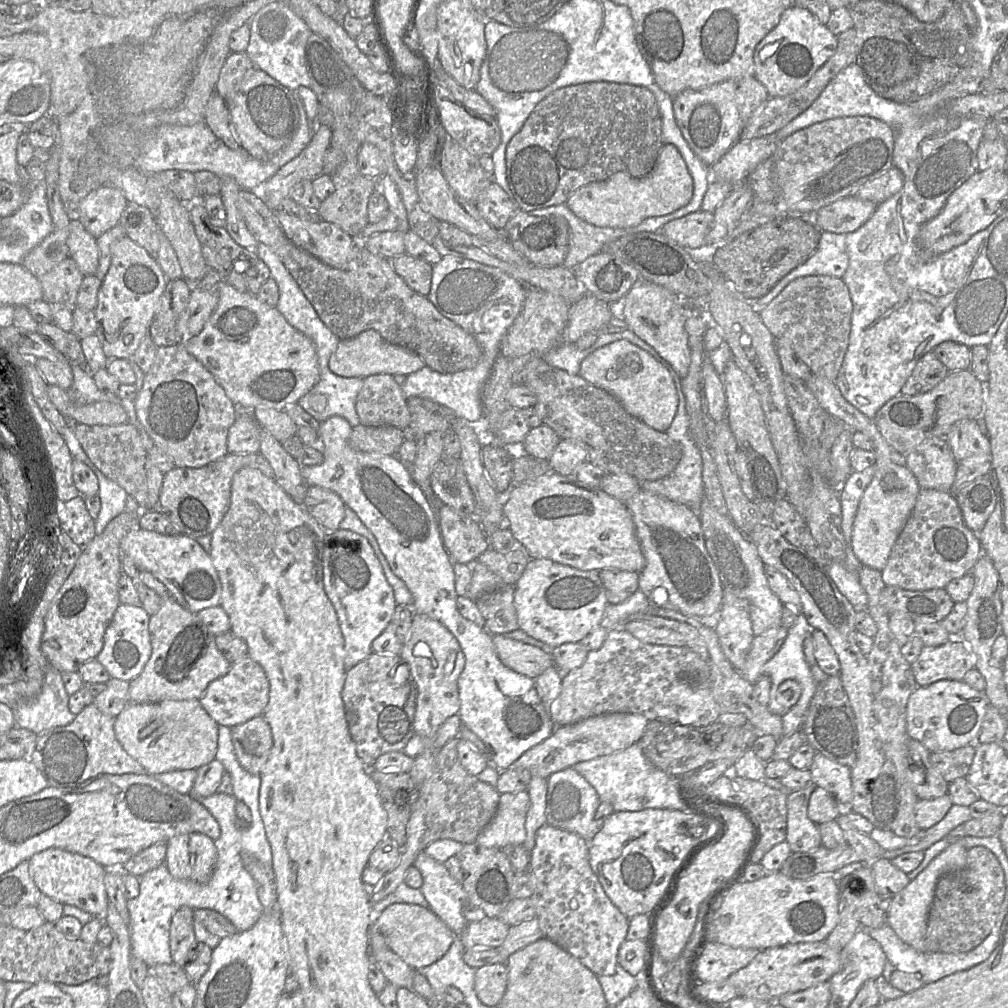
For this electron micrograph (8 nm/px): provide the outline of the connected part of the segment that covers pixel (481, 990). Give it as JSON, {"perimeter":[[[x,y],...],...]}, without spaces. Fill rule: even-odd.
{"perimeter":[[[506,963],[489,964],[476,969],[474,989],[486,1006],[497,1006],[502,1000],[508,983]]]}

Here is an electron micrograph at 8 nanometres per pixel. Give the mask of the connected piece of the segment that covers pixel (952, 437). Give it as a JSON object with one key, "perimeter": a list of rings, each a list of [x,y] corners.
{"perimeter":[[[974,419],[955,422],[947,433],[947,441],[957,462],[990,453],[990,441]]]}

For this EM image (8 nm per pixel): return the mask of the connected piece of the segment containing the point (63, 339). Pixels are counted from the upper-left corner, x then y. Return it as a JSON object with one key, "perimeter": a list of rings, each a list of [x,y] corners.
{"perimeter":[[[40,323],[36,331],[45,341],[61,352],[72,365],[85,366],[86,359],[79,339],[54,323]]]}

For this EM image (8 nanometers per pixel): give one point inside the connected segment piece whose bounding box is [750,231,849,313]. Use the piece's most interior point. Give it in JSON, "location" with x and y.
{"location":[830,258]}

